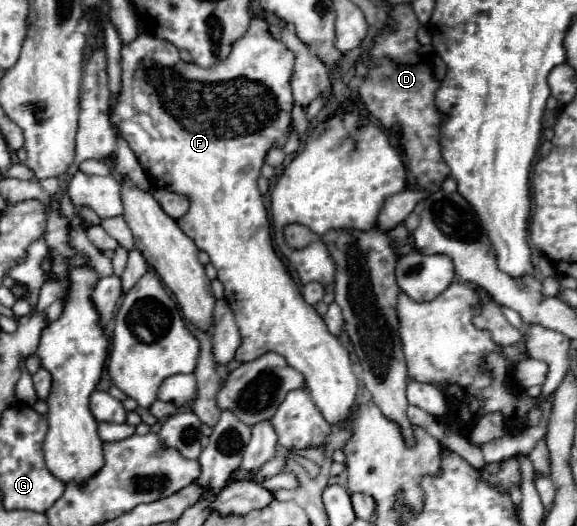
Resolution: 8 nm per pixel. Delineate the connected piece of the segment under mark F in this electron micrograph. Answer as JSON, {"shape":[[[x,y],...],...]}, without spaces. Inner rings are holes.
{"shape":[[[253,17],[249,23],[247,37],[241,37],[231,47],[227,61],[223,65],[213,65],[211,69],[199,69],[195,63],[185,63],[179,57],[179,49],[169,41],[163,41],[149,33],[139,33],[131,43],[121,47],[121,71],[123,89],[109,109],[111,125],[119,129],[119,135],[129,143],[131,151],[137,155],[149,181],[161,185],[161,189],[179,193],[189,199],[189,211],[177,219],[181,231],[193,239],[199,251],[205,251],[217,269],[219,281],[225,285],[225,299],[229,301],[237,325],[241,329],[241,347],[237,349],[237,361],[253,361],[255,357],[275,351],[287,359],[287,363],[303,373],[305,385],[323,413],[323,417],[339,429],[345,429],[353,415],[355,397],[359,391],[359,379],[351,369],[351,359],[347,349],[339,343],[335,335],[327,331],[323,319],[315,309],[305,303],[299,287],[287,273],[283,261],[275,255],[271,247],[267,209],[263,197],[257,189],[259,169],[263,157],[273,143],[285,145],[285,135],[291,123],[291,69],[295,63],[295,53],[289,51],[281,41],[275,41],[269,33],[269,25],[261,17]],[[133,85],[141,85],[141,93],[149,97],[147,121],[135,119],[139,115],[133,103]]]}

